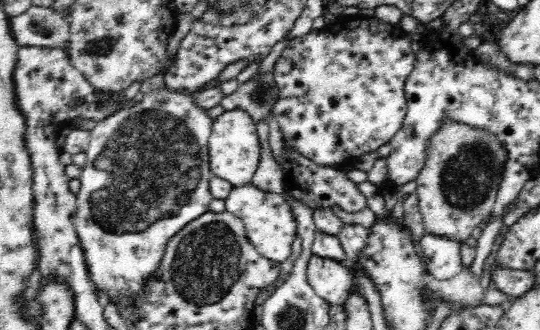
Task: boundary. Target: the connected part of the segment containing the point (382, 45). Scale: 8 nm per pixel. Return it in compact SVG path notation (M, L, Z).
M363 17L359 24L353 26L353 20L349 24L349 30L335 30L335 28L326 28L319 30L319 32L309 32L305 36L291 39L287 42L287 46L281 56L277 58L277 63L274 65L273 82L275 83L277 94L273 101L271 114L275 116L283 139L288 148L294 150L300 156L313 161L317 166L335 165L341 167L342 164L353 165L359 156L375 152L383 144L387 144L403 129L403 122L407 114L407 99L405 96L405 81L410 78L411 72L416 70L417 56L414 45L411 44L401 33L400 29L379 20L377 17Z

